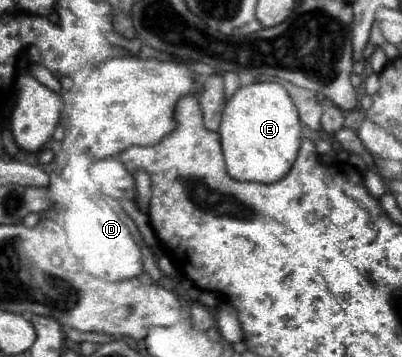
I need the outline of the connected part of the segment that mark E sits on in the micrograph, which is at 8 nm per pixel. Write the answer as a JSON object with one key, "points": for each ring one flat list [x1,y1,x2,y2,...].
{"points":[[256,82,238,88,236,94,226,102,218,130,228,176,240,182,260,184,282,180,296,162,300,132,298,110,278,82]]}

